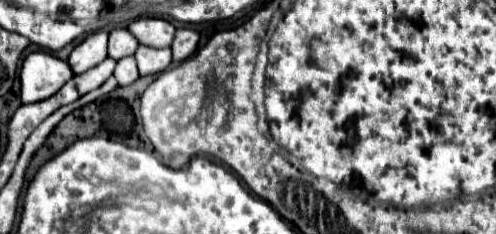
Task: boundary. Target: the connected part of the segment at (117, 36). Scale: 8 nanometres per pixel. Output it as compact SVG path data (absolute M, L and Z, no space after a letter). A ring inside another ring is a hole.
M118 27L110 31L110 41L108 41L108 57L120 61L122 57L134 55L138 49L138 41L136 37L132 37L132 33L128 33L126 27Z

